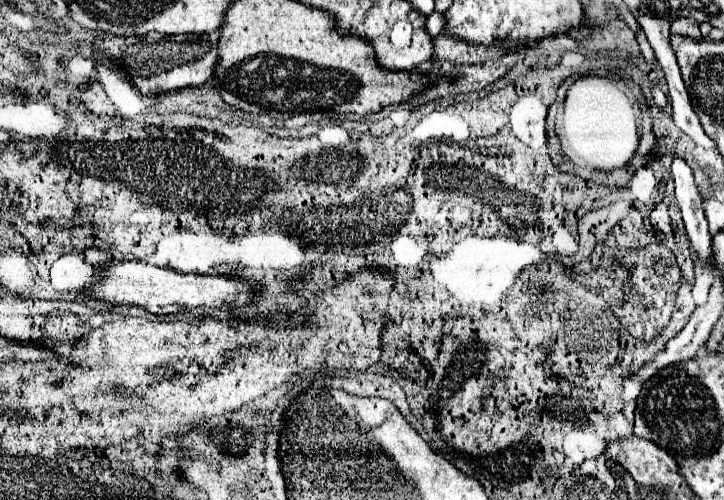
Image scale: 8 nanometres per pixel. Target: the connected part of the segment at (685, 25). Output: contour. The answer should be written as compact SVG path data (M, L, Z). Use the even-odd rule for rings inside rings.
M678 17L672 23L672 33L674 35L686 35L686 37L692 37L692 39L702 39L696 19L690 19L690 17Z

